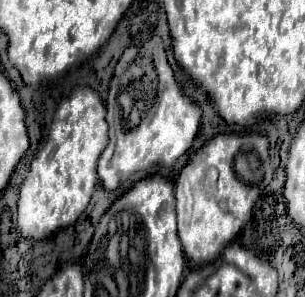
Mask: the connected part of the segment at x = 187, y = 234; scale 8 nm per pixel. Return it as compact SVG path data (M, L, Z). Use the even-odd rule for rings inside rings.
M219 133L197 149L179 173L177 227L183 251L193 263L215 261L251 219L255 201L271 183L269 139L261 133Z

